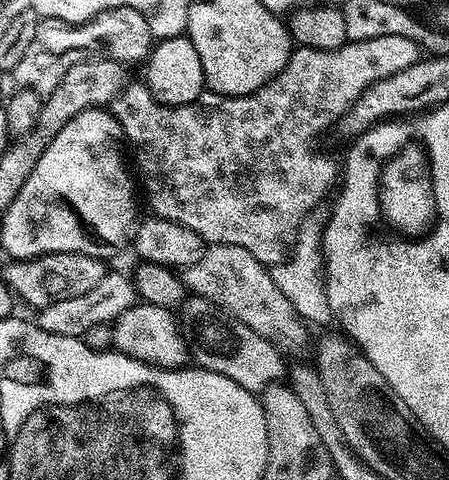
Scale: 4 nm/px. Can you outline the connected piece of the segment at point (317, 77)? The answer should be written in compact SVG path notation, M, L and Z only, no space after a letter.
M381 35L374 39L362 39L361 41L349 41L347 45L322 51L321 49L293 48L286 67L276 77L272 77L261 89L254 91L248 97L224 97L220 93L205 91L198 99L194 99L185 105L163 105L154 99L154 95L148 90L147 84L129 83L124 86L110 106L110 111L116 116L116 121L122 127L127 144L136 145L136 161L140 164L140 173L144 176L142 189L148 192L148 205L155 216L162 219L170 219L174 223L182 223L190 227L208 245L237 245L246 247L250 255L254 255L263 265L273 267L287 261L299 233L299 227L305 218L312 213L311 209L323 199L328 188L336 181L336 165L330 158L316 150L316 136L324 133L328 128L335 126L344 112L351 107L357 98L361 97L378 79L386 79L390 75L398 75L398 71L406 71L415 61L421 60L421 46L414 44L410 39L399 35Z

